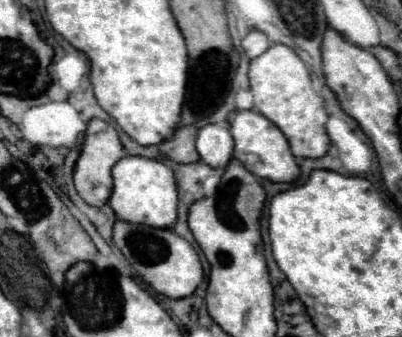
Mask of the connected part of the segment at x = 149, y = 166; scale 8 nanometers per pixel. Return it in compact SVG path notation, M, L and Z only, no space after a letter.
M125 156L113 166L113 190L109 196L109 206L117 218L147 224L153 228L171 228L177 218L177 186L173 170L153 158L145 156Z

